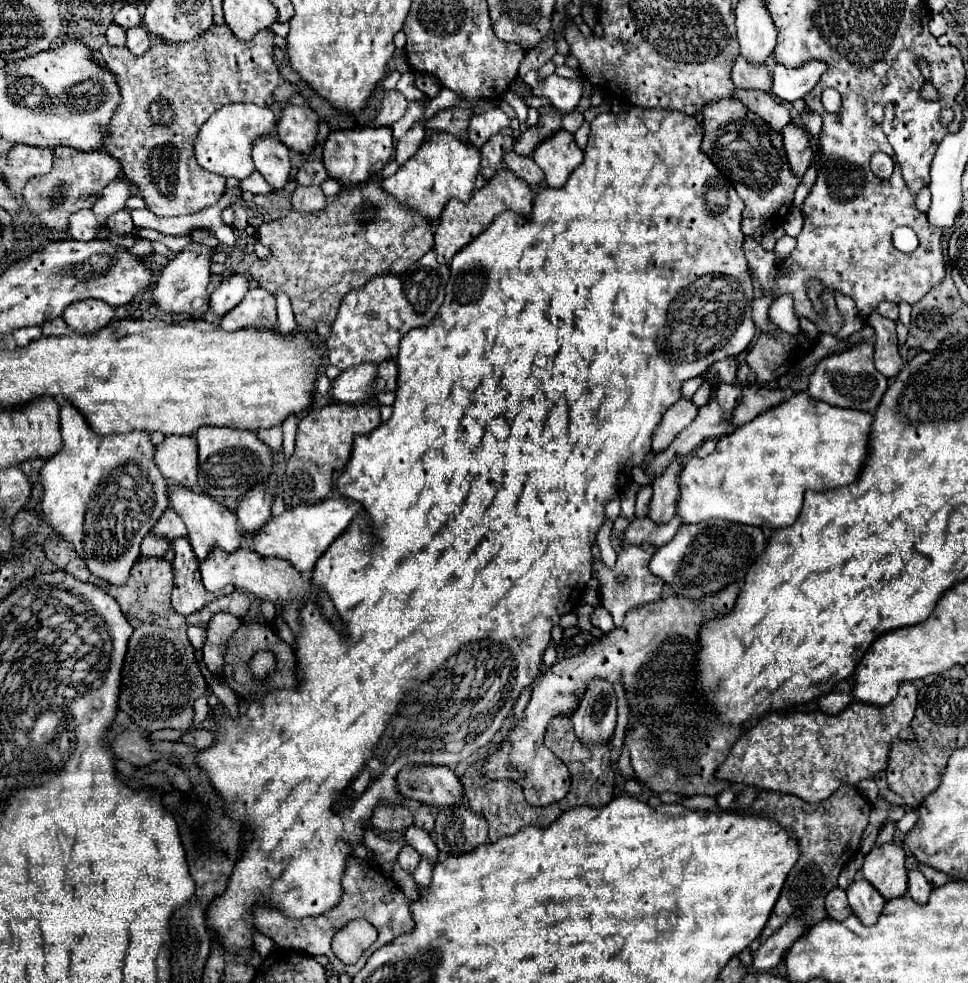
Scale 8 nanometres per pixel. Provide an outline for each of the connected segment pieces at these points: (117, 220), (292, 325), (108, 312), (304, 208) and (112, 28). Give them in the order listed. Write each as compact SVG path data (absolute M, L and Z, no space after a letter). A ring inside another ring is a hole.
M122 209L116 215L112 215L112 221L108 221L106 225L110 231L116 231L116 233L132 233L132 229L134 229L128 209Z
M280 293L276 297L278 301L278 329L282 333L290 333L296 329L296 321L294 321L294 315L292 315L292 307L290 307L290 299L288 295Z
M84 299L84 301L72 303L68 309L64 309L62 317L64 317L66 325L72 327L74 331L94 333L110 323L110 319L114 317L114 307L100 301L100 299L98 301Z
M298 185L292 193L292 207L300 213L314 213L324 209L324 205L326 205L326 195L318 185L308 185L308 187Z
M110 23L108 31L106 31L106 39L112 45L124 45L126 43L126 31L124 31L124 27L116 27L116 23Z

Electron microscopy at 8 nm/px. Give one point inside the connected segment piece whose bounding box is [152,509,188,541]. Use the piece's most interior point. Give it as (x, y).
(171, 525)

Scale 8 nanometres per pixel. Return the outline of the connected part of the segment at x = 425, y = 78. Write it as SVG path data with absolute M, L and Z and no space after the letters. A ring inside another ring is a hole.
M418 71L414 73L414 77L416 77L416 87L418 87L420 91L424 91L428 97L438 97L442 85L438 83L436 77L432 77L432 75L428 75L428 73L418 73Z

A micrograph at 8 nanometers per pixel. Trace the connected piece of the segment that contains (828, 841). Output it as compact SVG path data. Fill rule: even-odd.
M852 785L838 787L834 795L820 803L808 803L800 797L778 793L778 791L758 791L756 799L748 807L736 809L738 813L752 813L756 817L768 817L780 827L790 831L800 845L800 859L788 873L788 879L782 887L780 899L760 935L760 941L766 941L778 927L782 927L792 915L808 913L808 925L814 925L826 917L824 899L830 889L836 887L836 879L848 859L858 851L860 835L868 825L870 801Z

